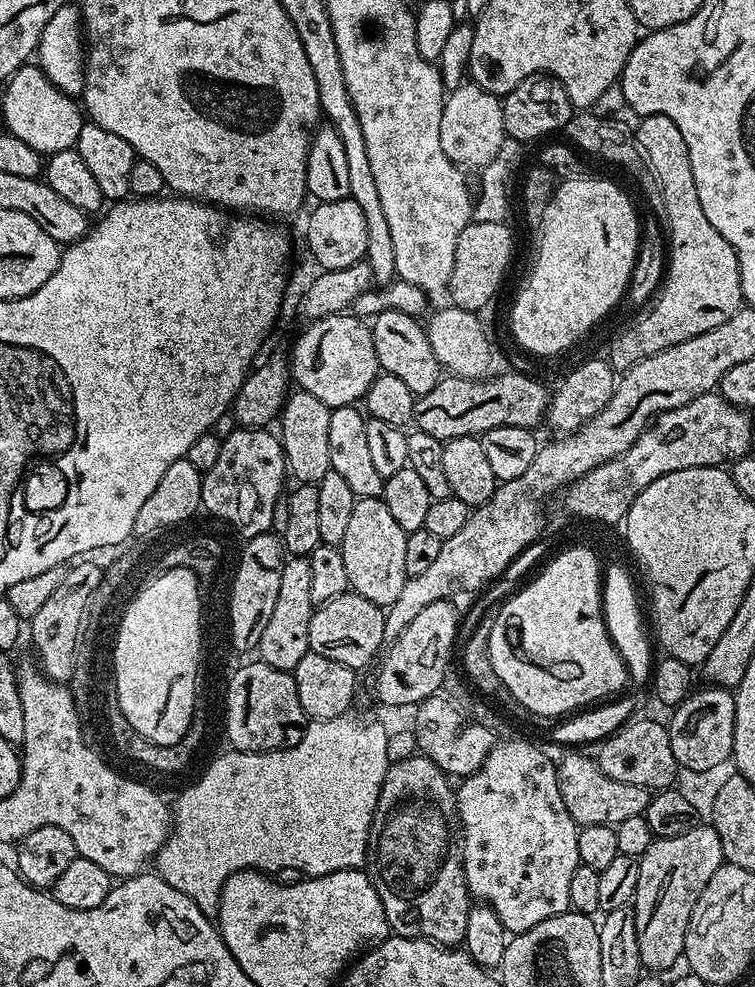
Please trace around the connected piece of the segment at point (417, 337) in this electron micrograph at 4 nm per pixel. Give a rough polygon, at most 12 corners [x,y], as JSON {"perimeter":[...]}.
{"perimeter":[[386,310],[371,321],[374,354],[415,397],[442,369],[425,325]]}

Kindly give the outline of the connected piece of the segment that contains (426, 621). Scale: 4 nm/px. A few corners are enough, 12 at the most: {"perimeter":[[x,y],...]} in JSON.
{"perimeter":[[426,606],[379,657],[376,696],[419,706],[441,691],[456,608]]}

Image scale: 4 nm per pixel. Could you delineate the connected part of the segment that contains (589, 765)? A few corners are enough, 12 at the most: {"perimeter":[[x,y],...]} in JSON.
{"perimeter":[[591,755],[559,761],[562,802],[578,826],[642,816],[653,793],[606,778]]}

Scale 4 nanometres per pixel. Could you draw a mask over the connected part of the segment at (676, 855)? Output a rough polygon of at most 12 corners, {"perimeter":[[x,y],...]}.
{"perimeter":[[711,826],[656,838],[630,905],[645,969],[684,955],[725,863]]}

